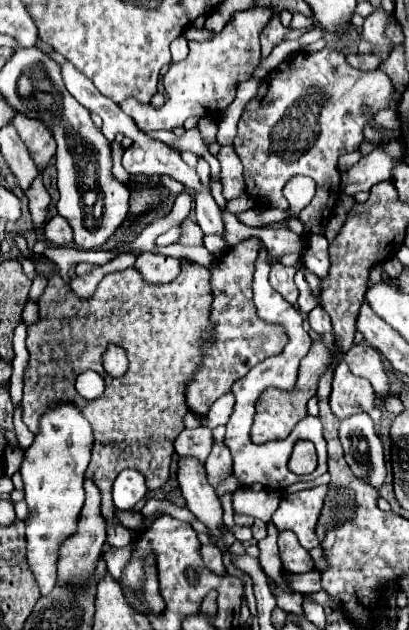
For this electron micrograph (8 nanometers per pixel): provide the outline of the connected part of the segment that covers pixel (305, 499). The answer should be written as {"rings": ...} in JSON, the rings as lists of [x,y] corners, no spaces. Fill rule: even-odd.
{"rings":[[[320,485],[308,491],[286,495],[272,517],[274,525],[280,531],[292,531],[306,551],[312,551],[320,545],[316,537],[316,523],[326,499],[326,489],[328,485]]]}

